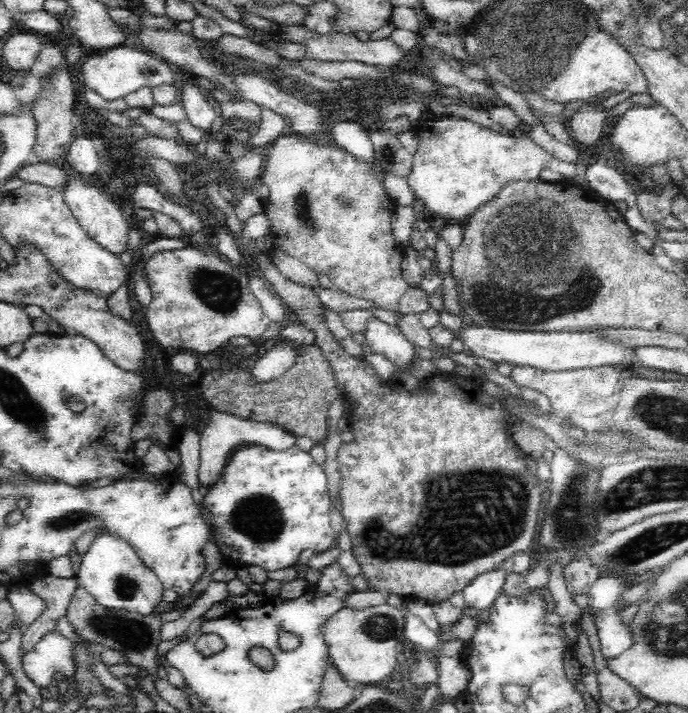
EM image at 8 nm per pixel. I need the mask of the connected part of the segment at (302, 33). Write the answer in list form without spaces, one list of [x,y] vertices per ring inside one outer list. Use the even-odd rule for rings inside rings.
[[[304,24],[295,26],[281,27],[278,32],[280,37],[288,39],[290,42],[300,42],[306,47],[306,59],[313,59],[313,62],[342,62],[358,61],[368,66],[392,67],[398,64],[404,58],[404,51],[394,43],[390,37],[381,40],[369,40],[366,42],[359,41],[352,33],[310,33]]]

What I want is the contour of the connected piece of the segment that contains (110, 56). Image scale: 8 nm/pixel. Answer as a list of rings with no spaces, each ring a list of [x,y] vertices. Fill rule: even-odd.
[[[125,45],[106,49],[104,54],[85,58],[81,72],[86,88],[94,90],[108,102],[116,98],[124,98],[130,92],[143,86],[153,87],[164,83],[172,85],[175,76],[168,63],[160,57],[141,48]]]

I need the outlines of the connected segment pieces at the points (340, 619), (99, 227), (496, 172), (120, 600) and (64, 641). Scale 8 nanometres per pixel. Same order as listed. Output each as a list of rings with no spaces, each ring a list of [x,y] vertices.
[[[388,603],[354,610],[341,608],[325,624],[322,624],[322,637],[326,641],[328,660],[352,685],[383,685],[394,672],[398,662],[398,652],[404,636],[405,608],[393,607]]]
[[[69,171],[69,173],[71,173],[71,175],[75,175],[75,180],[72,180],[72,181],[70,181],[69,183],[64,184],[63,196],[65,196],[66,205],[69,206],[70,211],[73,213],[73,216],[78,220],[78,223],[80,224],[80,226],[82,226],[82,229],[84,229],[84,231],[88,234],[88,236],[90,236],[90,239],[93,239],[99,246],[101,246],[102,248],[105,248],[106,251],[108,251],[108,252],[110,252],[112,255],[114,255],[114,257],[120,257],[121,254],[122,254],[125,250],[127,250],[127,249],[126,249],[126,246],[128,246],[128,239],[129,239],[128,234],[129,234],[129,228],[130,228],[130,227],[127,225],[127,223],[125,222],[125,219],[123,218],[122,213],[120,212],[120,209],[117,208],[117,207],[115,206],[115,204],[110,200],[110,198],[106,197],[106,195],[104,195],[104,193],[102,193],[102,191],[98,191],[98,189],[92,187],[92,185],[89,184],[89,181],[86,181],[86,177],[76,175],[75,173],[72,173],[71,171]]]
[[[435,115],[426,123],[414,122],[412,131],[418,138],[418,149],[413,155],[412,172],[407,176],[409,188],[416,195],[416,199],[424,202],[430,212],[438,212],[438,216],[446,218],[448,222],[452,222],[452,225],[460,225],[460,222],[468,221],[482,206],[489,201],[494,201],[502,192],[504,184],[516,180],[539,180],[542,168],[549,168],[552,172],[568,179],[577,175],[575,164],[552,156],[523,132],[502,134],[480,126],[479,123],[468,122],[460,116],[452,118],[452,116]]]
[[[102,532],[96,535],[88,551],[81,558],[81,566],[77,575],[79,582],[98,604],[104,605],[107,609],[122,609],[146,616],[155,612],[156,605],[160,601],[168,599],[162,595],[165,588],[162,586],[160,579],[150,568],[146,567],[144,561],[138,557],[137,552],[132,548],[132,545],[118,533]]]
[[[58,630],[46,632],[34,644],[30,652],[24,654],[22,663],[26,677],[37,687],[46,688],[56,674],[64,674],[66,678],[74,677],[74,644]]]

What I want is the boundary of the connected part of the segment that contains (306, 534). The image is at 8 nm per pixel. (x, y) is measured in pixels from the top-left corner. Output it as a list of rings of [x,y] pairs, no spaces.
[[[257,444],[234,450],[222,469],[220,479],[204,489],[203,498],[203,504],[212,516],[214,542],[224,564],[235,569],[254,564],[266,572],[274,572],[280,568],[294,567],[302,550],[310,548],[317,553],[336,547],[337,535],[331,525],[327,484],[324,469],[313,461],[308,451],[302,451],[295,444],[282,452],[268,450]]]

